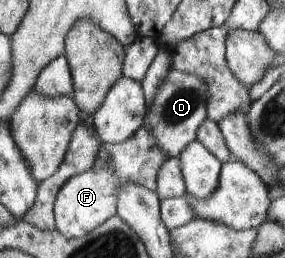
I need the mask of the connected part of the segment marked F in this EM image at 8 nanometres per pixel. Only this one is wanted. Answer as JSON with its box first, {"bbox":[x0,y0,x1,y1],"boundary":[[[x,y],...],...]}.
{"bbox":[53,126,167,239],"boundary":[[[141,126],[136,135],[123,143],[102,143],[95,163],[86,172],[71,177],[57,192],[53,213],[56,229],[67,239],[77,239],[99,227],[116,214],[118,187],[125,183],[135,183],[151,191],[161,165],[167,161],[165,153],[155,145],[151,129]]]}

